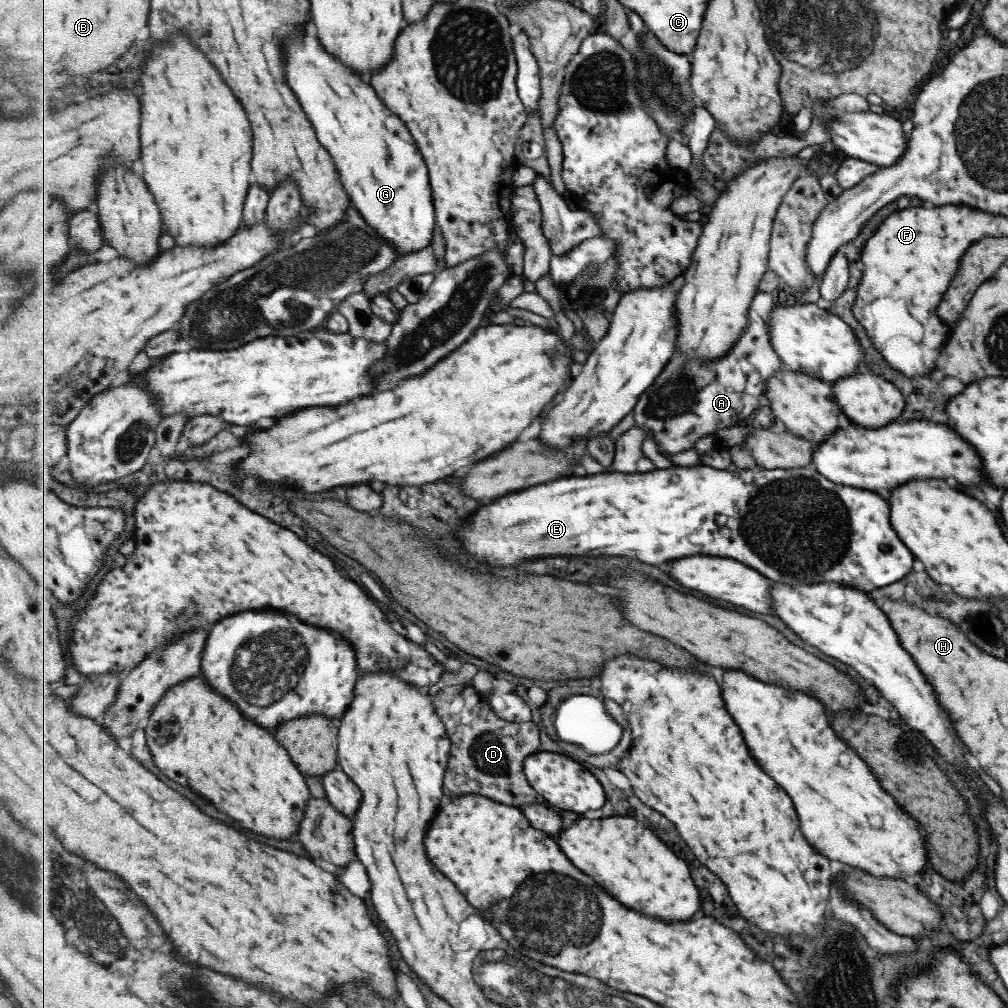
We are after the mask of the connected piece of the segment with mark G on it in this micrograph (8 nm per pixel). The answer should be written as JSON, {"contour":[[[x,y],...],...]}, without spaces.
{"contour":[[[305,27],[285,39],[285,58],[288,61],[288,82],[296,92],[301,106],[312,120],[317,137],[332,153],[341,173],[344,189],[351,196],[352,205],[377,230],[382,238],[403,254],[416,253],[429,247],[436,221],[436,204],[428,165],[424,161],[413,133],[399,115],[389,109],[371,81],[365,80],[353,67],[329,53],[319,36],[311,36]]]}

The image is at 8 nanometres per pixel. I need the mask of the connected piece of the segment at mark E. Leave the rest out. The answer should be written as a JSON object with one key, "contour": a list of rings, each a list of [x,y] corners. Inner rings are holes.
{"contour":[[[678,460],[669,468],[661,470],[655,469],[649,474],[629,474],[622,472],[602,472],[591,474],[590,476],[577,474],[568,475],[557,482],[541,484],[535,488],[527,488],[523,492],[505,496],[485,508],[481,508],[475,514],[475,520],[469,528],[465,528],[461,534],[465,538],[465,550],[471,556],[477,556],[479,562],[489,562],[493,566],[503,564],[503,566],[519,566],[517,562],[521,560],[531,560],[531,558],[541,558],[541,556],[551,556],[551,554],[579,554],[579,556],[599,556],[599,554],[615,554],[615,556],[629,556],[629,558],[639,558],[647,564],[661,564],[661,562],[673,562],[685,556],[719,556],[721,558],[731,558],[748,564],[751,568],[756,568],[770,580],[777,580],[783,584],[817,584],[824,582],[834,582],[835,584],[849,584],[849,588],[861,588],[861,592],[869,592],[873,588],[887,586],[899,578],[903,578],[913,564],[911,552],[897,540],[895,532],[889,526],[887,514],[889,508],[883,498],[879,498],[873,492],[865,492],[861,488],[849,488],[841,484],[833,484],[825,480],[816,470],[809,468],[780,468],[780,469],[727,469],[721,470],[712,466],[695,465],[690,467],[686,462]]]}

